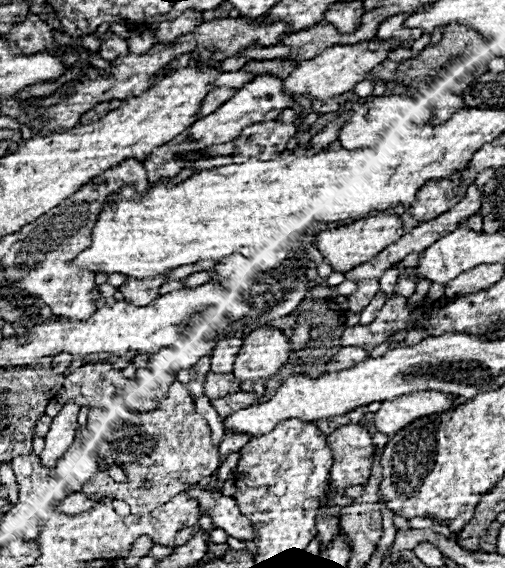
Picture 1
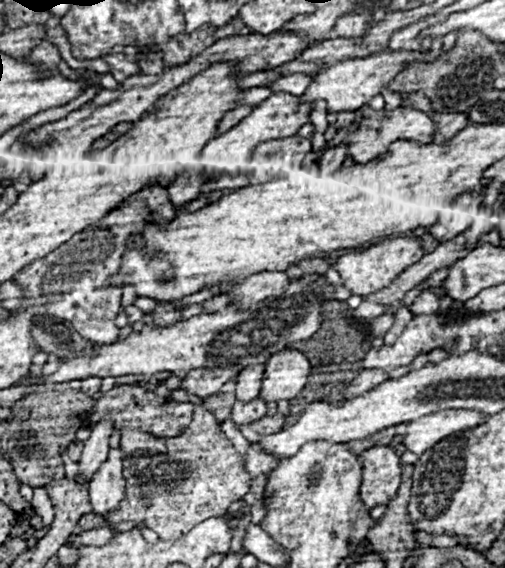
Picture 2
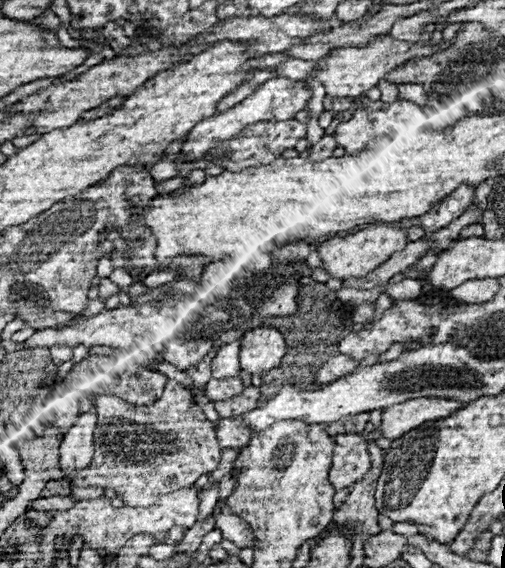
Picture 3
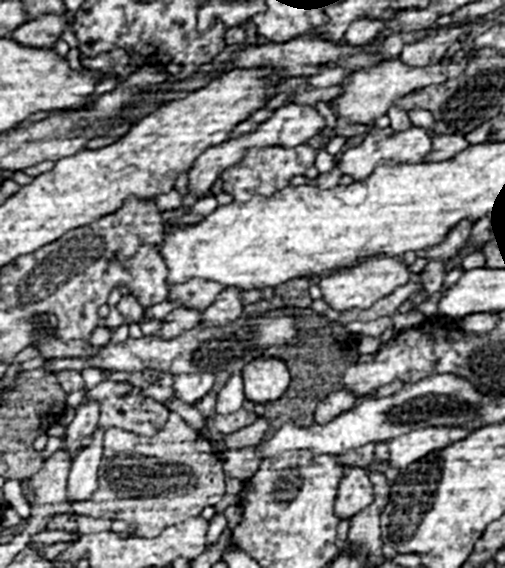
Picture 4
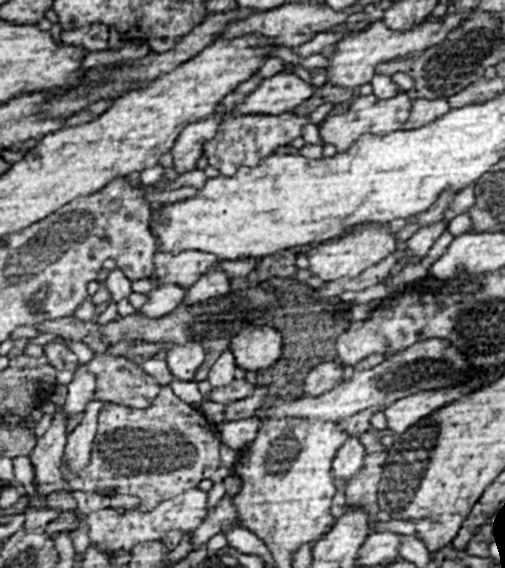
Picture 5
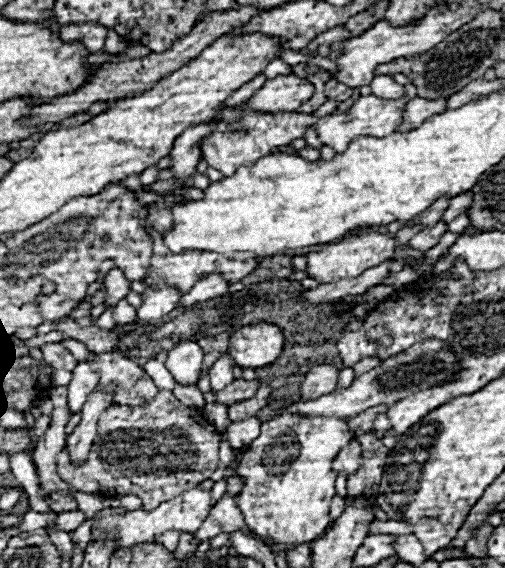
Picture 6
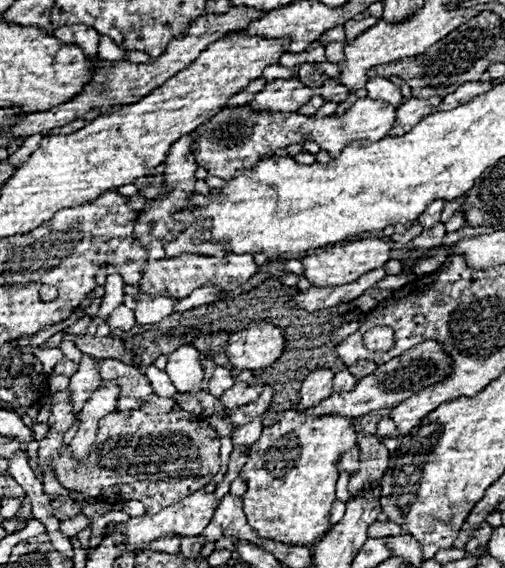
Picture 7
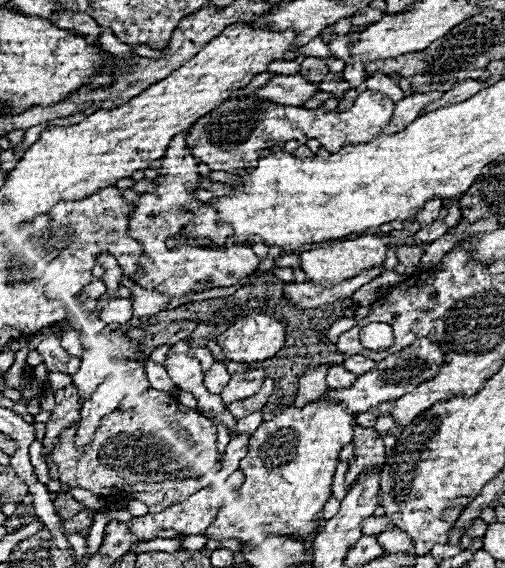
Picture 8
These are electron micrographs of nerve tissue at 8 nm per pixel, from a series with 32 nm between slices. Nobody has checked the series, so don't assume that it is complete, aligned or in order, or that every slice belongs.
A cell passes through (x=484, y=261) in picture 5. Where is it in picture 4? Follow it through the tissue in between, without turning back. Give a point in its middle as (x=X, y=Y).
(x=482, y=291)

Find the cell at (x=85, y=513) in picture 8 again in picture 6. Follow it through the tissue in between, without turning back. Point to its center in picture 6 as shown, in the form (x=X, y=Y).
(x=71, y=521)

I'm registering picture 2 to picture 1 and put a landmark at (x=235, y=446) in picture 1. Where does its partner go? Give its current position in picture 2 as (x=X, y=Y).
(x=262, y=470)

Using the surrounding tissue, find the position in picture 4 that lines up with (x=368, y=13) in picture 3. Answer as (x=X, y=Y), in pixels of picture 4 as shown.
(x=377, y=39)

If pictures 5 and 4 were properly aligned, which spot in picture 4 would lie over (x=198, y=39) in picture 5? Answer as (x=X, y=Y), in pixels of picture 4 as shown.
(x=216, y=67)

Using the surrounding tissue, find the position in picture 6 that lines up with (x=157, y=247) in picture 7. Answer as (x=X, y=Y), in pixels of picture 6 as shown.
(x=159, y=243)

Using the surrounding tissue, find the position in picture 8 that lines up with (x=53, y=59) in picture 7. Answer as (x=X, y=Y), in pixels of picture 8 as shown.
(x=55, y=50)

